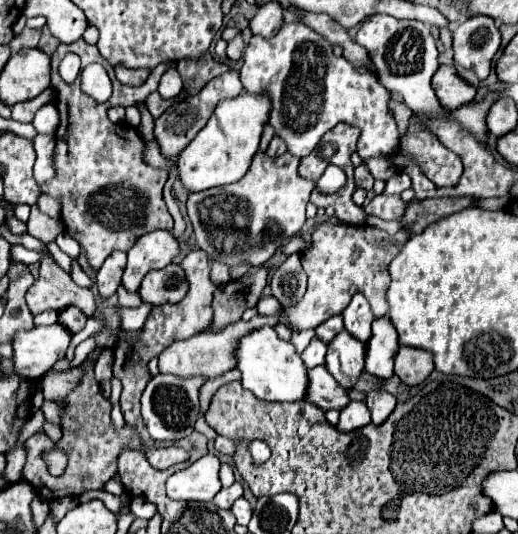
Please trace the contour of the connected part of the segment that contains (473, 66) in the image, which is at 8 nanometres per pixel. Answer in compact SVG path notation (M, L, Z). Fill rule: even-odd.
M472 16L454 30L454 62L476 72L480 80L490 74L490 62L500 48L502 36L492 18Z

